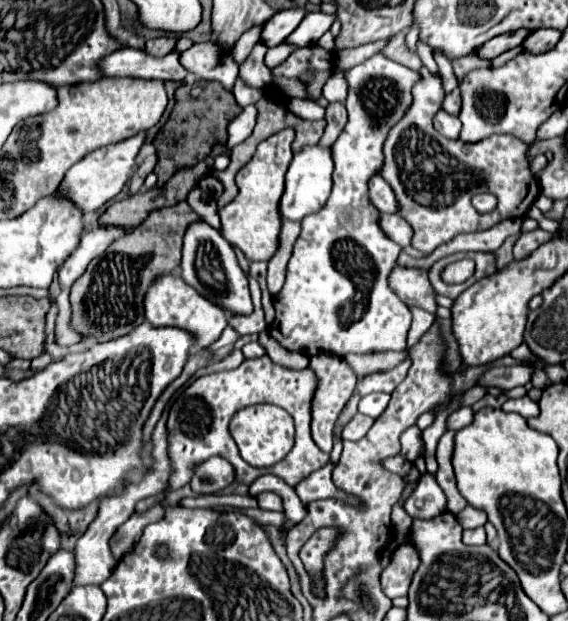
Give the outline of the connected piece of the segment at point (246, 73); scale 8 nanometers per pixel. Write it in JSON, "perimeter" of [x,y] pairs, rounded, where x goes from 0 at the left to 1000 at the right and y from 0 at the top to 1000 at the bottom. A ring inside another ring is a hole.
{"perimeter":[[[454,68],[440,90],[433,93],[433,100],[423,103],[423,126],[444,142],[468,142],[479,138],[479,132],[486,132],[475,119],[475,110],[465,103],[468,81],[472,77],[461,68]]]}

